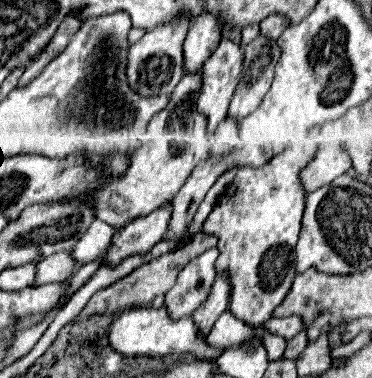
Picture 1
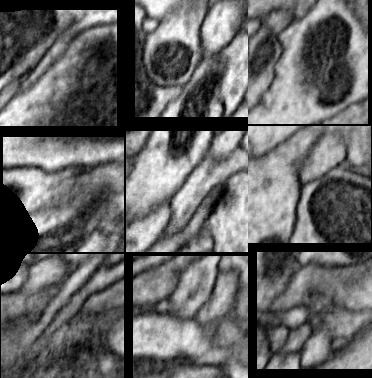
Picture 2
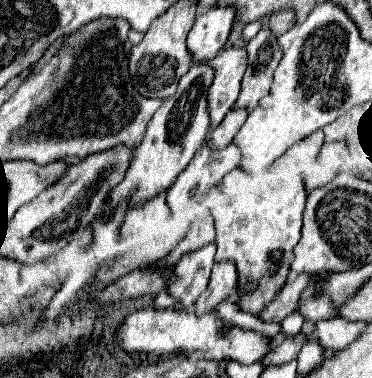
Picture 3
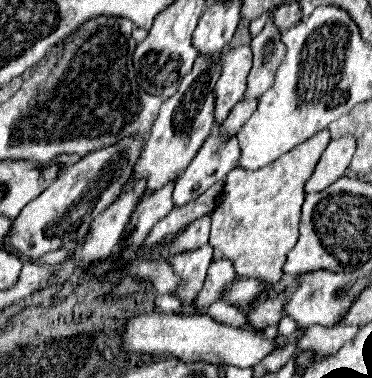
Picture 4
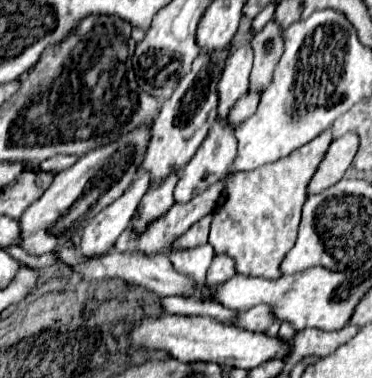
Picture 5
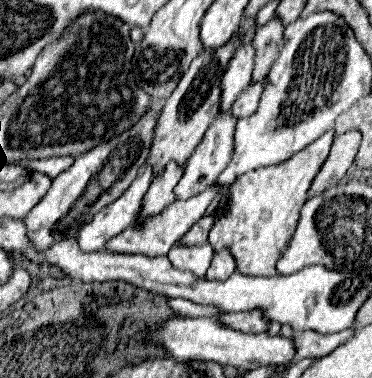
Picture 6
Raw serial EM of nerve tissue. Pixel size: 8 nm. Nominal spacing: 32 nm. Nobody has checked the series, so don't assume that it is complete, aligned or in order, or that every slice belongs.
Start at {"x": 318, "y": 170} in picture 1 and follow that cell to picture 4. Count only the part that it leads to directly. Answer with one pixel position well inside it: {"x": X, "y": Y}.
{"x": 337, "y": 158}

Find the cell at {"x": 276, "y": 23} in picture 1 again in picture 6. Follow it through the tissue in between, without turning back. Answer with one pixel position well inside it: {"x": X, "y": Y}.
{"x": 291, "y": 8}

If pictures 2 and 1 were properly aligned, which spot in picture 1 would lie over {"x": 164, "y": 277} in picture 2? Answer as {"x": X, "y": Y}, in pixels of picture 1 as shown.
{"x": 161, "y": 274}

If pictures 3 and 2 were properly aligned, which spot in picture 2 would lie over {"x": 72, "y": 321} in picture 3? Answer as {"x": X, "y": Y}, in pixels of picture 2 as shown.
{"x": 68, "y": 325}

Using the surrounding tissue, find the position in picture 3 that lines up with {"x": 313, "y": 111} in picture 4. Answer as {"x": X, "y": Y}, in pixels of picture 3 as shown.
{"x": 309, "y": 113}

